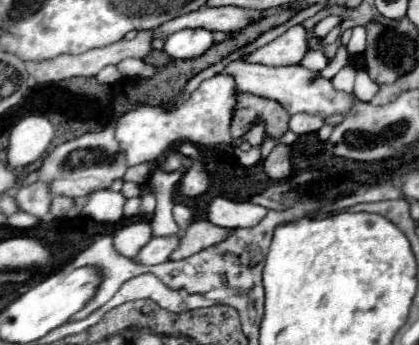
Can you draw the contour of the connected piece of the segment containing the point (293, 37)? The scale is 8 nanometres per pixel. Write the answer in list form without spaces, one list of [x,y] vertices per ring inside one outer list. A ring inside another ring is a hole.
[[[295,25],[259,51],[247,55],[247,59],[265,65],[293,65],[303,59],[307,49],[309,47],[305,41],[305,29],[301,25]]]

